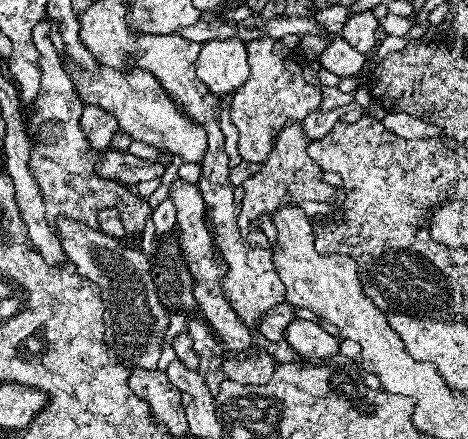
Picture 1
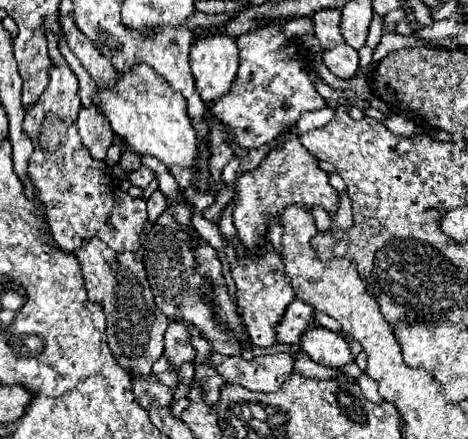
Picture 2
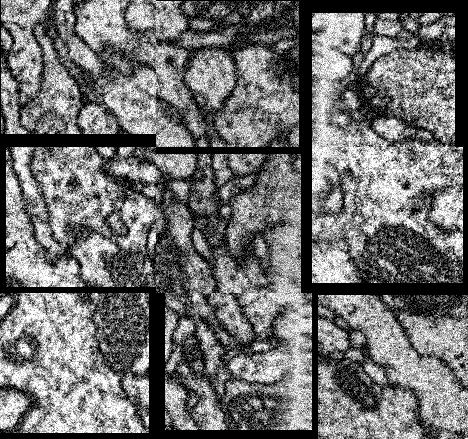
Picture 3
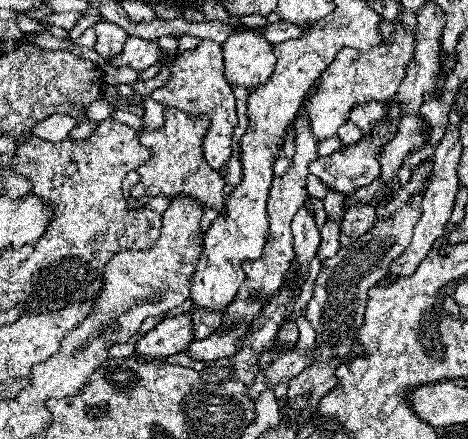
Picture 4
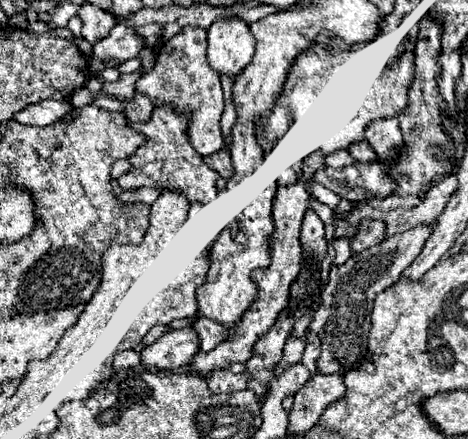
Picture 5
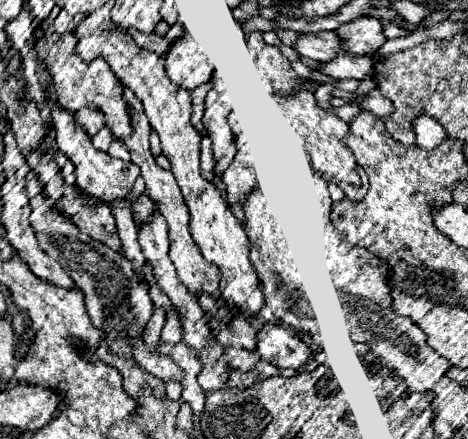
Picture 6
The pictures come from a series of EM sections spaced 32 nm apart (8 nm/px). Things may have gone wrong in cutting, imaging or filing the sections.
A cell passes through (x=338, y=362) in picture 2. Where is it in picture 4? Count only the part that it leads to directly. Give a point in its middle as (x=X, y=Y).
(x=172, y=335)

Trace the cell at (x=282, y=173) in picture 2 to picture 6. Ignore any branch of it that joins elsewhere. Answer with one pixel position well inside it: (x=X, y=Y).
(x=316, y=142)

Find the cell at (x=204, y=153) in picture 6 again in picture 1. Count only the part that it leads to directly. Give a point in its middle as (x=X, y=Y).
(x=245, y=171)

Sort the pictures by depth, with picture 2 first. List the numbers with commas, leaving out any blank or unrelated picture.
2, 3, 1, 5, 4, 6

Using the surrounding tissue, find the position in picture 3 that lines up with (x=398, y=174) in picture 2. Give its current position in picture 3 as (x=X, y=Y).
(x=393, y=155)

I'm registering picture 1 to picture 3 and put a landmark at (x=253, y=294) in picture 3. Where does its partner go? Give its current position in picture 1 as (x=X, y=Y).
(x=246, y=296)

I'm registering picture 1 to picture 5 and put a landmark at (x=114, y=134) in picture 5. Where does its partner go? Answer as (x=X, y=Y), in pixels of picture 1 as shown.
(x=340, y=147)

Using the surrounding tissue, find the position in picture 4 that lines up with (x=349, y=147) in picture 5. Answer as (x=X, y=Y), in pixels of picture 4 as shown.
(x=336, y=134)

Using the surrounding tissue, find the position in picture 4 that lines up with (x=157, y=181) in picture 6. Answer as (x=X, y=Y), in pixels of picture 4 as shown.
(x=293, y=183)

